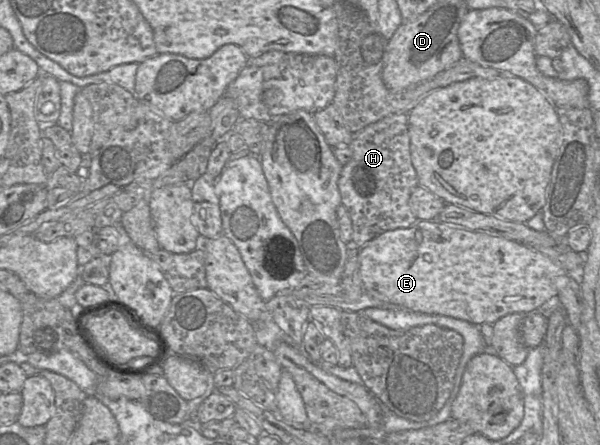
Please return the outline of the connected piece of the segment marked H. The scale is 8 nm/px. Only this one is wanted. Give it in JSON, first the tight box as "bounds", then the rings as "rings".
{"bounds":[338,114,419,248],"rings":[[[408,114],[388,115],[366,126],[354,134],[349,146],[352,149],[352,158],[342,168],[338,189],[341,195],[341,204],[346,207],[352,220],[352,245],[362,248],[386,231],[409,228],[418,221],[409,206],[410,195],[413,189],[419,185],[419,180],[411,161]]]}

